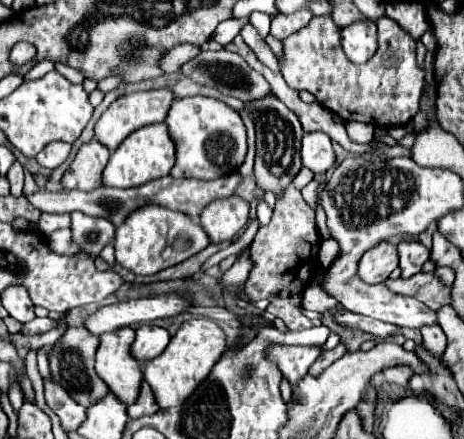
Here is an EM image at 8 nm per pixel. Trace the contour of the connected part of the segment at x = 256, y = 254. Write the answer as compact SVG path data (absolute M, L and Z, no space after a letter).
M291 183L275 201L273 207L273 217L269 225L259 227L253 249L251 249L251 259L255 263L249 279L247 279L247 289L245 295L249 299L269 299L267 311L273 313L275 317L281 317L283 323L291 331L299 329L309 329L320 323L316 320L307 319L303 315L303 291L309 285L313 267L317 263L317 253L319 253L321 237L315 227L315 213L313 209L303 201L301 191Z

